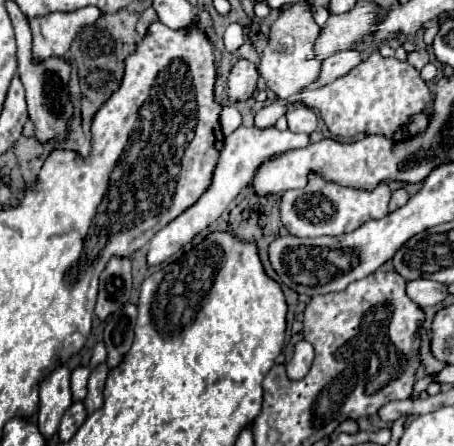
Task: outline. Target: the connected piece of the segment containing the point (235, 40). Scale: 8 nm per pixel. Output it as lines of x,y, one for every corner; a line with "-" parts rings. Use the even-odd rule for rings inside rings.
229,24
225,30
225,36
223,36
225,48
239,48
243,44
243,38
245,38
243,28
239,24

